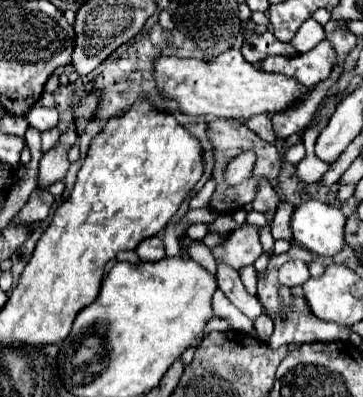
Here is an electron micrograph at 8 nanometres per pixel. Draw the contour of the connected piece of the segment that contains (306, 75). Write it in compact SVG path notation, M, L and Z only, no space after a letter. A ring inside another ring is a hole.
M327 39L317 43L311 51L299 55L269 55L259 65L269 73L285 73L287 77L297 79L301 87L313 87L319 81L327 79L335 63L335 51Z

